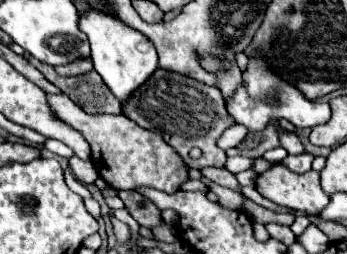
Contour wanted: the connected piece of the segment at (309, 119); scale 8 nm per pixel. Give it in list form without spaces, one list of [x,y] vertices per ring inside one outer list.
[[[260,57],[250,59],[248,71],[244,73],[244,85],[236,91],[230,103],[226,103],[226,109],[236,119],[236,123],[248,127],[248,133],[262,133],[270,119],[288,119],[294,127],[314,127],[330,119],[328,101],[306,99],[296,87],[288,85],[278,75],[274,75]]]

